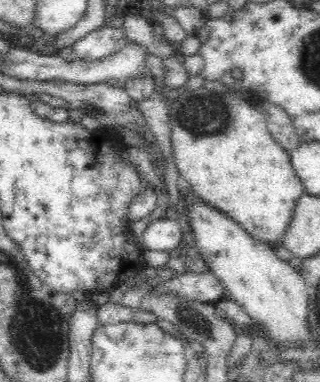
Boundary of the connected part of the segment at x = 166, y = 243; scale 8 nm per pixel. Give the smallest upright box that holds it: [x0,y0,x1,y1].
[143,219,182,252]

